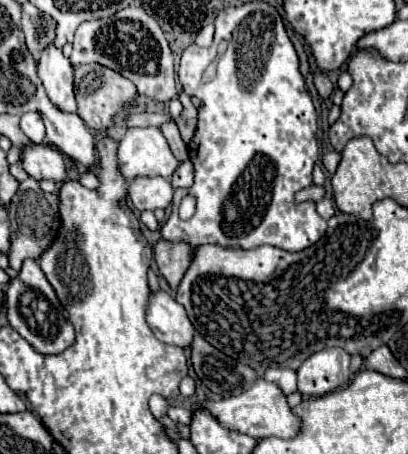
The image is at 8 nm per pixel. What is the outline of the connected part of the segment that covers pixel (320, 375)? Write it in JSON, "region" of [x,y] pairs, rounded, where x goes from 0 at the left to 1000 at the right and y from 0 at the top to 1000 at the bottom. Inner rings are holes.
{"region":[[[797,767],[762,780],[728,815],[728,850],[743,872],[792,872],[846,850],[860,833],[860,784],[831,767]]]}

